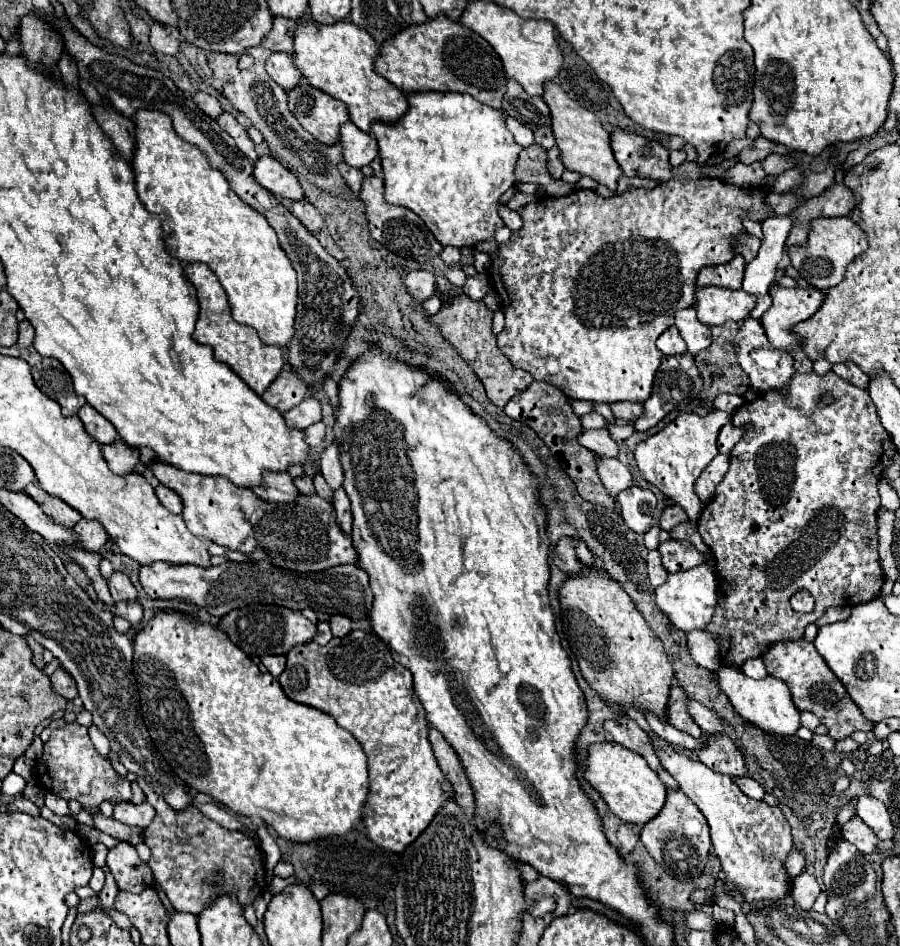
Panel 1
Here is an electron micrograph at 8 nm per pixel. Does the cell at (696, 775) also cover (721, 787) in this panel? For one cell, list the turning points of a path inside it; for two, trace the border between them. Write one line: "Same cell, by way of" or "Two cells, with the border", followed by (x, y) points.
Same cell, by way of (710, 780)

